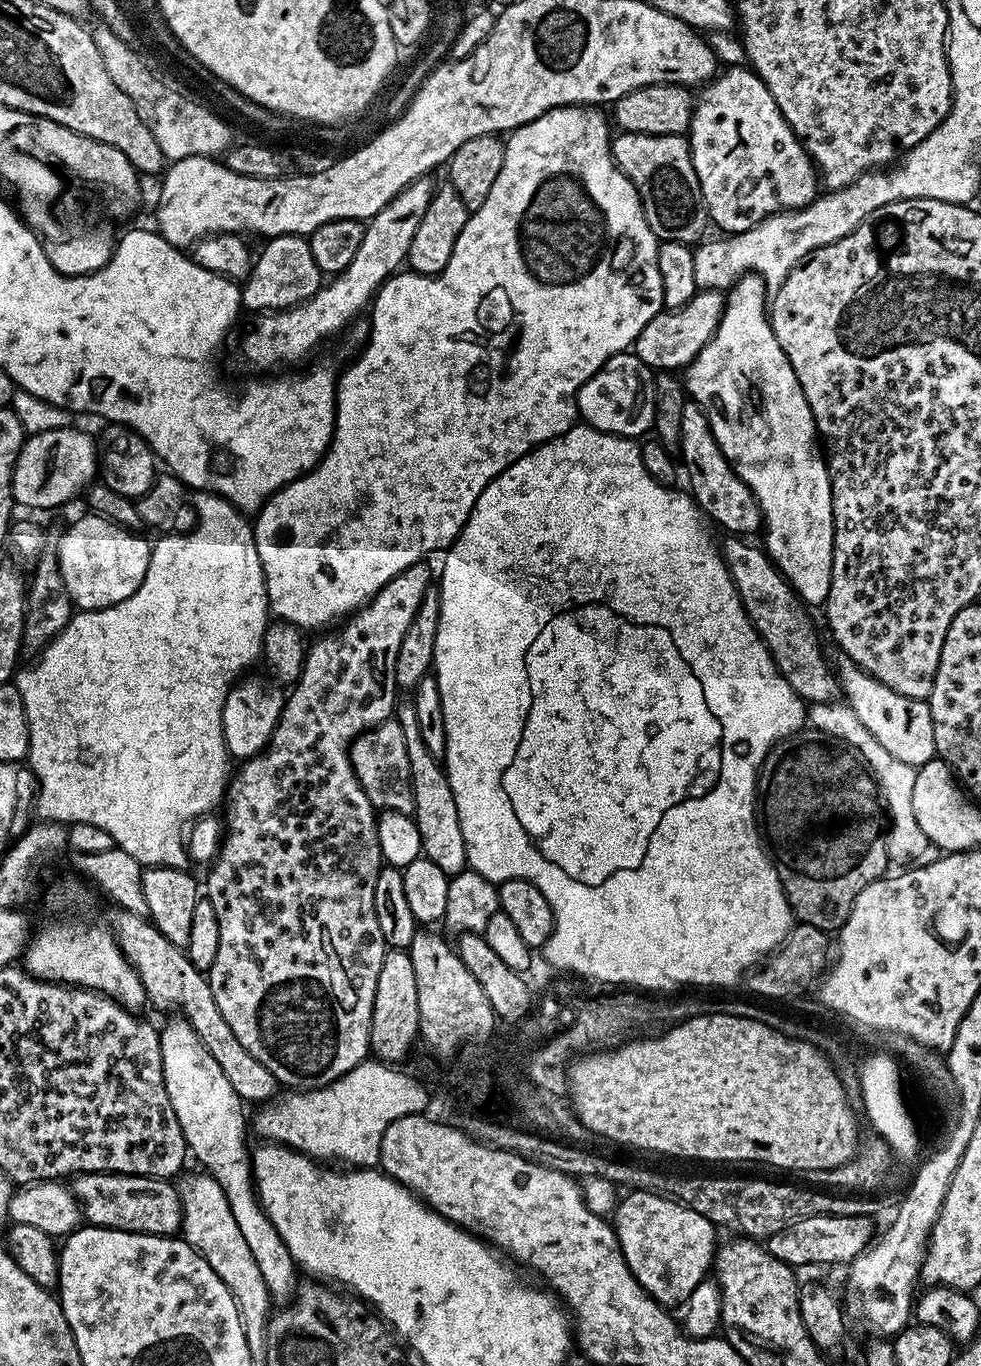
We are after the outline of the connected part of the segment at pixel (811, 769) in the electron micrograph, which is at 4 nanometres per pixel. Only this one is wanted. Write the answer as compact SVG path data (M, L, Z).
M801 730L795 733L791 739L781 740L779 744L775 744L769 750L764 764L760 767L760 775L756 778L756 815L762 825L767 851L778 870L778 878L784 887L793 917L801 924L809 924L825 930L839 930L850 914L854 898L858 898L858 894L862 894L862 890L866 886L870 886L870 882L879 880L889 871L888 841L885 839L886 816L882 811L882 797L878 791L876 778L868 769L868 764L862 758L859 750L851 748L842 738L834 738L830 734L822 734L815 730Z

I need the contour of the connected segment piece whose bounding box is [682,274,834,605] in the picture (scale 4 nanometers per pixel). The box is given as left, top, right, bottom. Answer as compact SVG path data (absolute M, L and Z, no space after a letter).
M746 275L740 277L732 285L724 301L724 311L720 313L720 320L716 324L716 332L702 346L702 350L689 362L687 368L682 372L682 383L685 393L690 397L691 403L700 405L704 411L704 417L708 419L710 430L722 450L722 454L728 460L728 465L746 482L746 486L756 495L756 502L760 506L762 517L762 533L764 532L763 547L769 556L772 557L773 564L781 576L788 581L790 587L796 591L797 596L805 605L820 604L823 605L830 594L830 578L832 577L832 539L834 538L834 518L832 517L832 483L828 477L828 465L825 457L822 455L821 445L818 443L818 433L814 414L810 410L810 402L806 402L806 394L802 390L801 383L794 374L794 366L790 366L790 358L778 346L778 338L774 338L772 321L769 313L766 311L766 296L764 300L764 288L766 282L760 276Z

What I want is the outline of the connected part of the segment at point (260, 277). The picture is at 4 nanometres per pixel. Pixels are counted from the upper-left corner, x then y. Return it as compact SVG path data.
M273 236L267 241L268 244L255 257L252 273L242 284L242 304L252 314L261 310L283 310L292 308L302 301L308 300L322 287L322 273L318 262L314 262L314 254L310 254L310 246L307 239L302 236Z

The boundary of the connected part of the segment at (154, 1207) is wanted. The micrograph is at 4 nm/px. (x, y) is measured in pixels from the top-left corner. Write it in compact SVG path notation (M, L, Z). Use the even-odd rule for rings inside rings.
M81 1172L70 1187L83 1219L97 1228L176 1236L182 1228L180 1196L175 1183L154 1176L123 1176L117 1172Z

